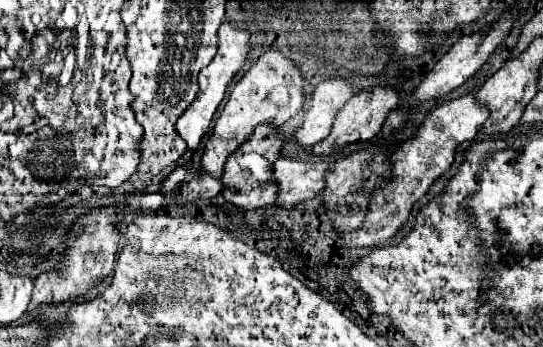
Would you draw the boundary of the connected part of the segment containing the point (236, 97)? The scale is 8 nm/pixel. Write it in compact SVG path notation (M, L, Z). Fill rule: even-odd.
M270 48L266 50L256 64L252 64L252 68L242 76L242 80L234 86L220 118L216 120L214 132L208 138L206 144L206 152L202 158L202 168L220 178L222 176L222 168L228 160L230 154L234 154L234 150L252 136L254 128L258 124L264 122L274 122L274 126L282 126L286 120L290 120L292 116L296 116L302 106L304 106L304 86L302 86L302 70L300 64L294 62L292 58L286 58L282 52Z

